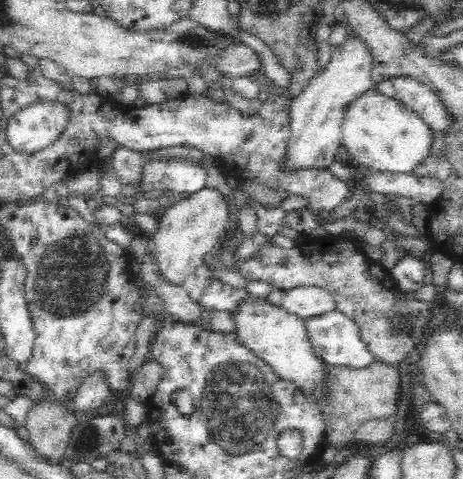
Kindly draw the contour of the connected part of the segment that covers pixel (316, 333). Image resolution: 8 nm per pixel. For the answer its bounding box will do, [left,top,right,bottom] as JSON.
[305,310,377,369]

